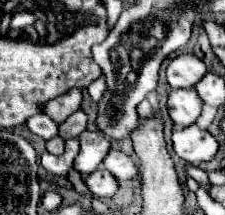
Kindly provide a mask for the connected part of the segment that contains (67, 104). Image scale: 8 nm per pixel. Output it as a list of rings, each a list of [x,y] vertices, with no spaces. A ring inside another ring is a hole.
[[[70,90],[68,94],[48,100],[44,106],[44,114],[48,114],[56,124],[62,124],[72,112],[76,112],[80,108],[82,102],[81,90]]]

